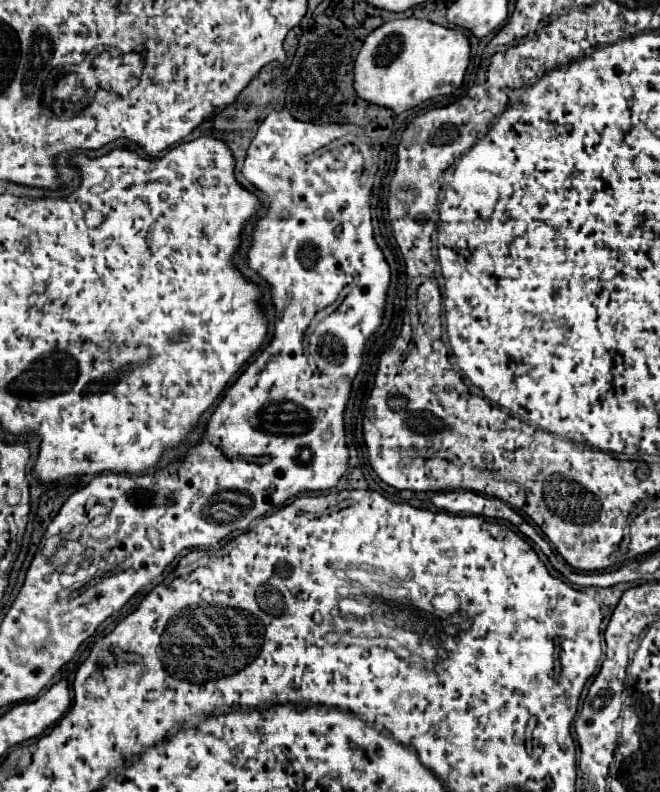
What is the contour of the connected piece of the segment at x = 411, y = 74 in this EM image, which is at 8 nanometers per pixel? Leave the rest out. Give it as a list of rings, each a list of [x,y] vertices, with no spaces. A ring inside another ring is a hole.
[[[418,17],[390,19],[366,37],[356,61],[354,89],[364,101],[402,113],[426,99],[456,91],[464,81],[468,63],[470,41],[458,27],[444,27]]]

